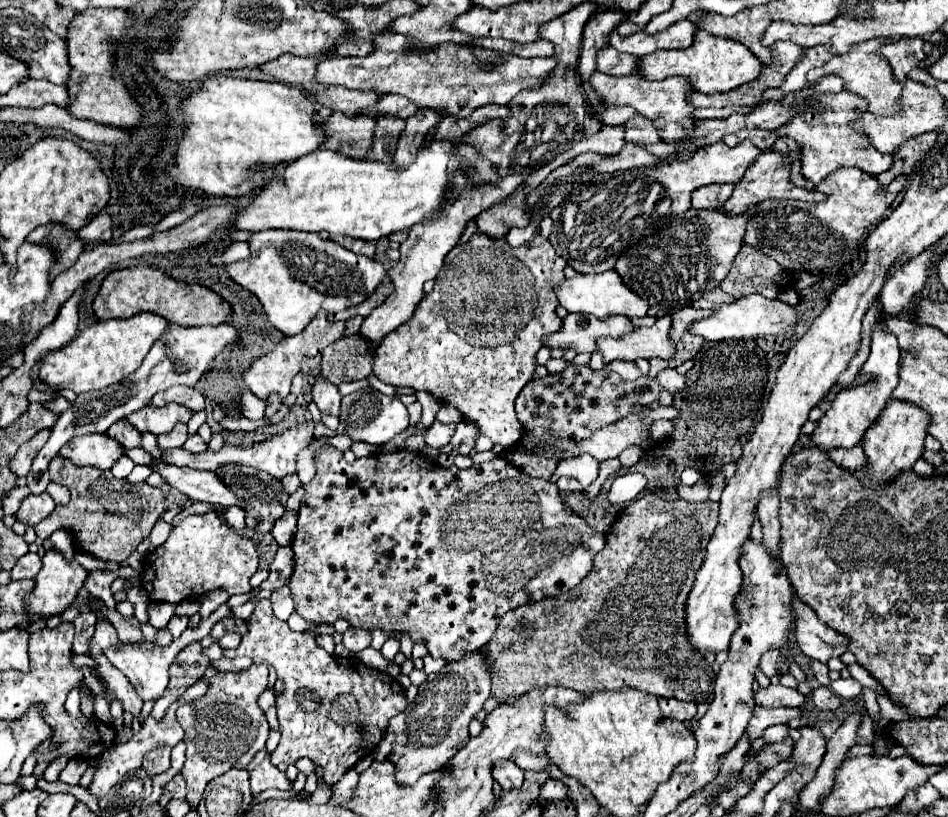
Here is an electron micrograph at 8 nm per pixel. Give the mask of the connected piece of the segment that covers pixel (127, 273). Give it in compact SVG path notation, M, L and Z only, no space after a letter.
M132 266L124 270L112 270L104 278L100 292L94 300L94 312L100 320L130 318L140 312L154 312L178 326L218 326L232 316L232 306L220 298L222 296L218 296L206 286L178 282L158 268Z

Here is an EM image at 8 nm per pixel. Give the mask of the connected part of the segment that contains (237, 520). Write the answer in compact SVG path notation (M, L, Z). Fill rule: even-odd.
M218 508L218 512L224 512L224 518L228 520L228 524L236 530L244 528L244 510L242 508Z

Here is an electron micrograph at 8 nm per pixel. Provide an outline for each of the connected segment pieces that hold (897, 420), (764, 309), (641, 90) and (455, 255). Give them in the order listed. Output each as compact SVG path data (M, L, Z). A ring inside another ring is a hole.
M890 398L884 410L880 412L880 418L866 430L862 446L864 452L868 454L868 464L864 468L866 474L872 476L872 482L888 482L894 478L898 472L908 470L914 466L914 462L922 456L924 452L924 438L928 430L928 414L920 410L918 406L912 406L912 402L900 402Z
M750 294L744 298L734 300L732 304L726 304L718 308L710 318L700 320L690 326L690 330L698 336L704 336L706 340L746 340L746 338L758 338L758 336L776 336L790 328L794 328L800 322L798 312L794 306L782 302L782 300L768 300L762 294Z
M594 72L590 76L590 86L596 90L596 94L606 104L610 104L610 106L614 106L614 104L628 104L628 106L634 106L642 116L650 118L660 128L660 138L664 142L682 140L688 134L692 134L692 130L696 126L696 120L692 118L694 106L686 102L688 92L692 94L694 90L692 90L688 78L684 78L684 76L670 76L666 80L644 80L640 74L612 78L610 74Z
M478 232L472 234L466 244L454 246L448 252L442 272L436 276L434 290L422 298L410 322L380 342L374 358L374 374L386 384L424 390L440 402L458 408L468 424L474 424L482 436L488 436L502 448L516 444L522 436L522 424L514 414L514 400L534 376L542 338L562 326L562 318L556 314L558 298L554 288L564 280L566 266L564 258L542 236L520 248L510 248L504 240L494 240Z

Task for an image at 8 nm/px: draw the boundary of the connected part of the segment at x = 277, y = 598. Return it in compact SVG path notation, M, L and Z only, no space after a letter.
M282 586L282 588L278 588L276 592L272 592L270 602L272 602L274 614L276 614L280 620L288 620L290 614L294 612L292 594L290 594L290 588L288 588L288 586Z

